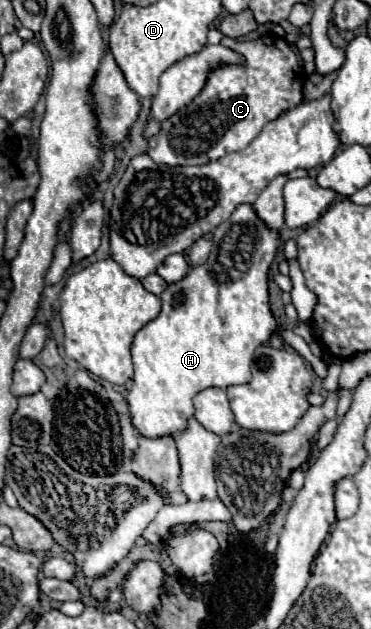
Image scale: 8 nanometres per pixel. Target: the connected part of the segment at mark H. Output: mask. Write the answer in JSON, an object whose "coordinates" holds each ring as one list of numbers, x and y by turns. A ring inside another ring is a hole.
{"coordinates":[[245,203,241,207,237,207,233,211,233,215,225,221,225,223,219,223,217,229,213,231,213,251,207,259,207,263,203,265,197,265,197,267,191,267,191,271,185,275,185,279,177,281,177,283,171,283,163,295,161,295,161,301,163,301,163,309,161,313,149,321,145,327,141,327,133,339,133,349,131,349,131,355,133,355,133,365,135,365,135,377,133,377,133,387,127,395,127,401,129,401,129,413,131,413,131,421,133,425,147,437,163,437,163,435,175,435,179,431,185,429,187,425,187,419,193,417,193,397,207,389,207,387,229,387,229,385,241,385,241,383,247,383,251,379,251,371,249,371,249,363,253,359,253,351,263,343,267,341,275,331,277,331,277,321,269,309,269,267,275,259,275,253,277,253,277,247,281,245,281,237,279,237,279,231,273,231,269,227,265,227,265,221,259,219,259,215,253,211,253,205]]}

